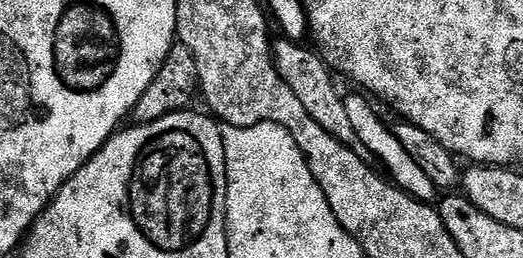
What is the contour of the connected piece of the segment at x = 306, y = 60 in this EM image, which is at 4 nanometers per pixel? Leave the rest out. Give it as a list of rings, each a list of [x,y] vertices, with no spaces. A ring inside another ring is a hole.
[[[276,40],[273,45],[273,56],[281,79],[285,79],[285,87],[289,87],[293,95],[297,95],[297,100],[300,101],[301,107],[305,107],[309,119],[314,119],[323,130],[329,131],[329,135],[333,135],[333,139],[337,139],[341,144],[356,151],[362,150],[363,144],[361,139],[357,139],[357,131],[353,131],[349,111],[345,111],[344,94],[339,94],[333,70],[318,52],[314,48],[306,49],[295,41]]]

